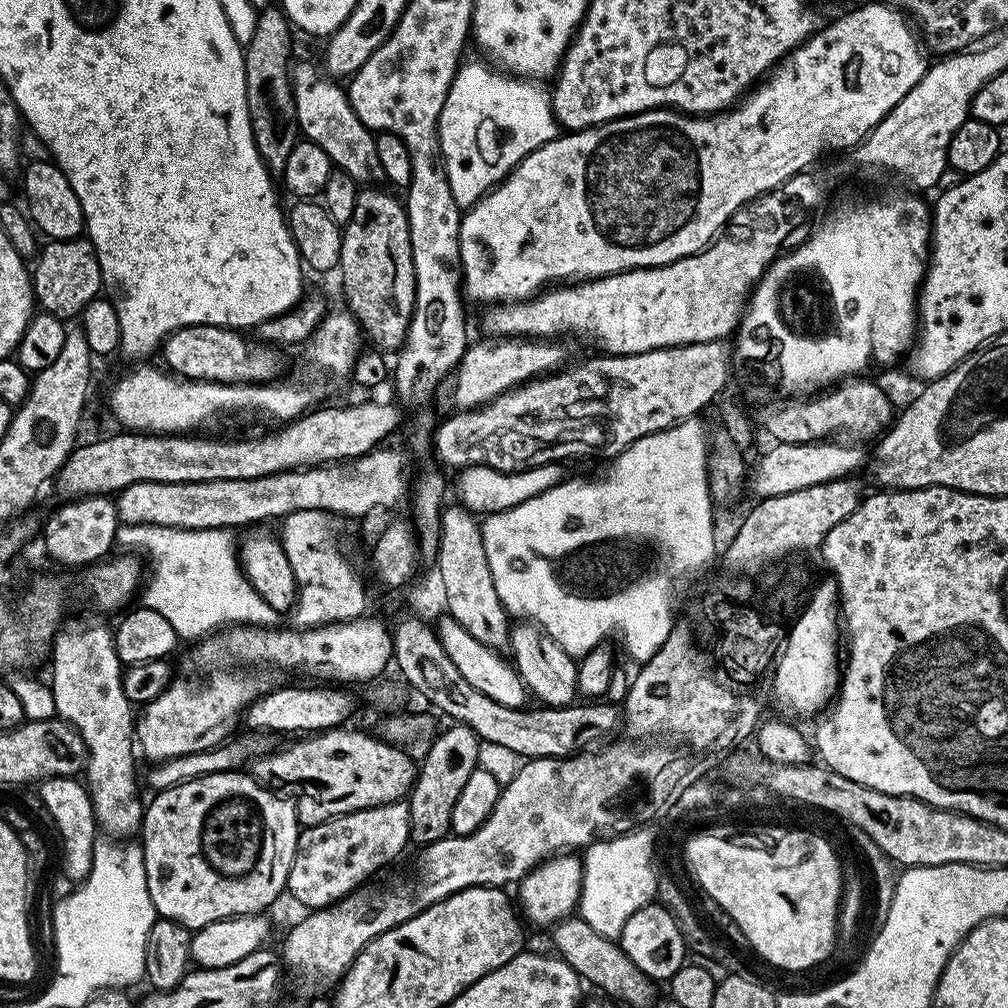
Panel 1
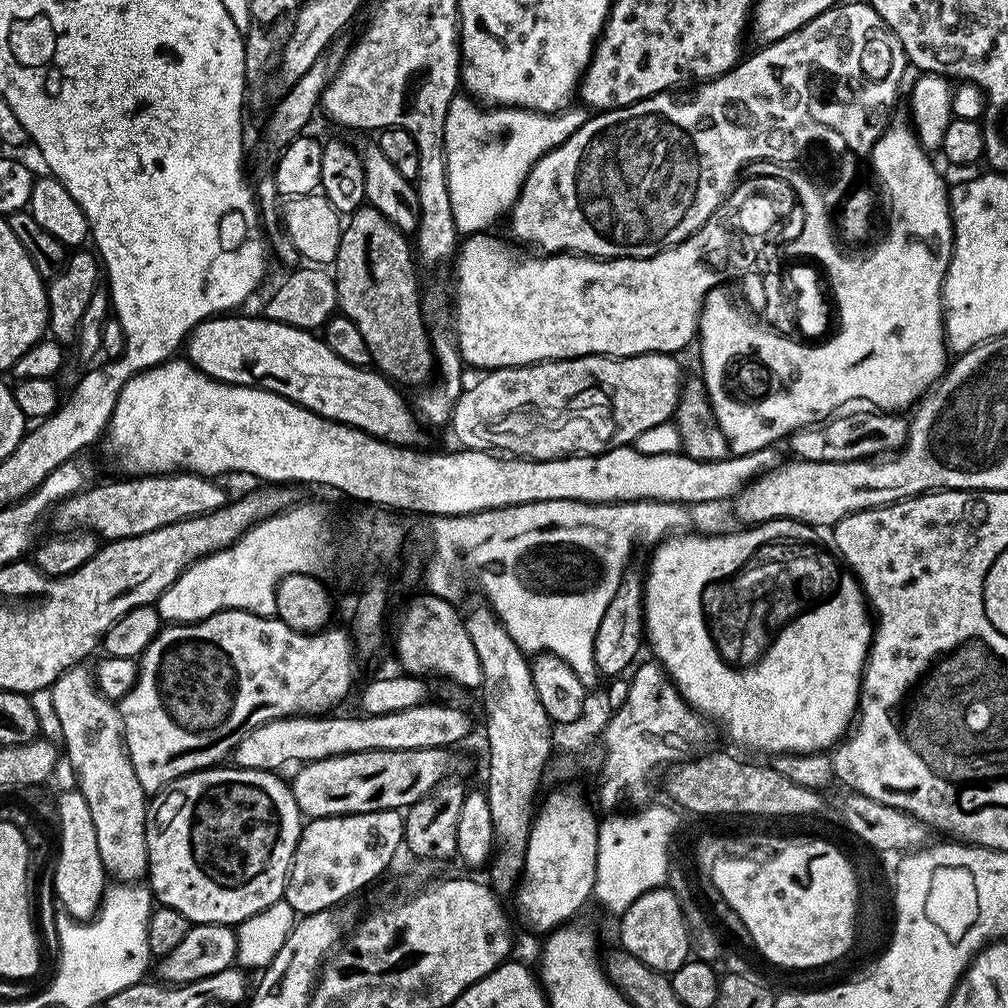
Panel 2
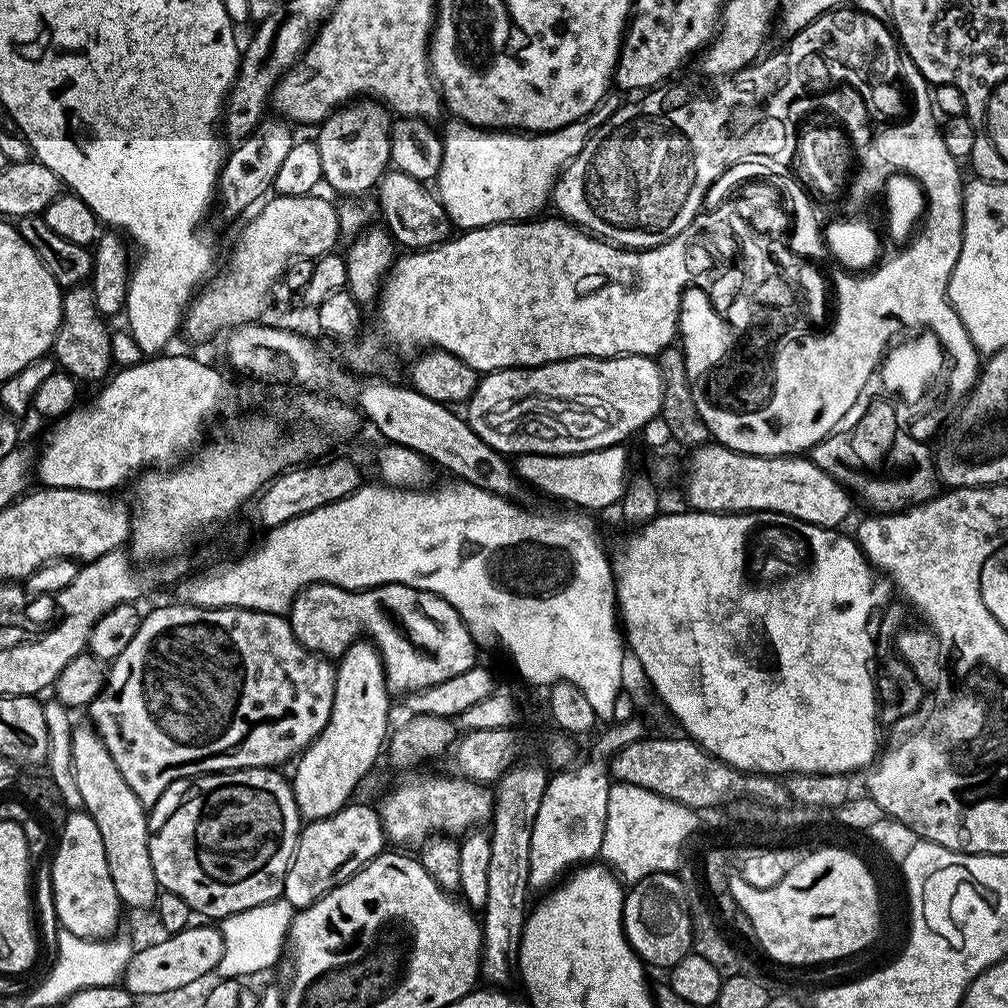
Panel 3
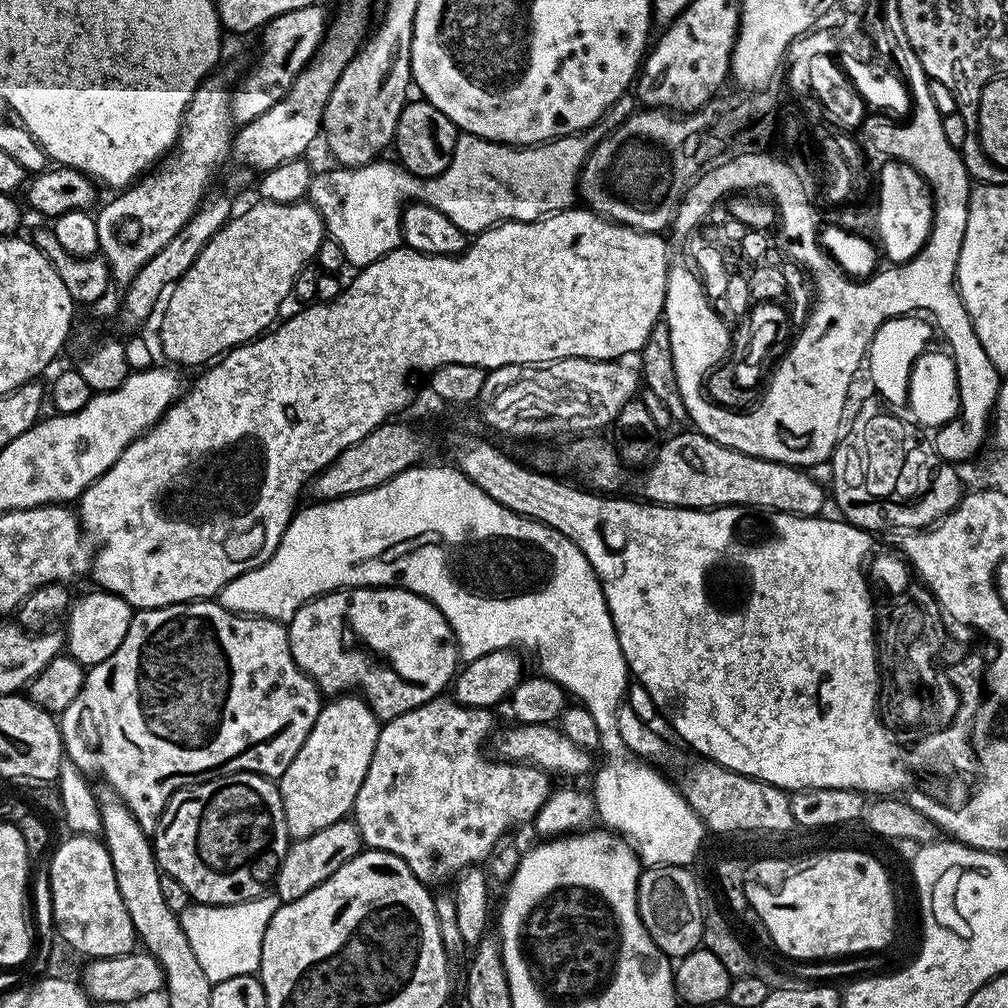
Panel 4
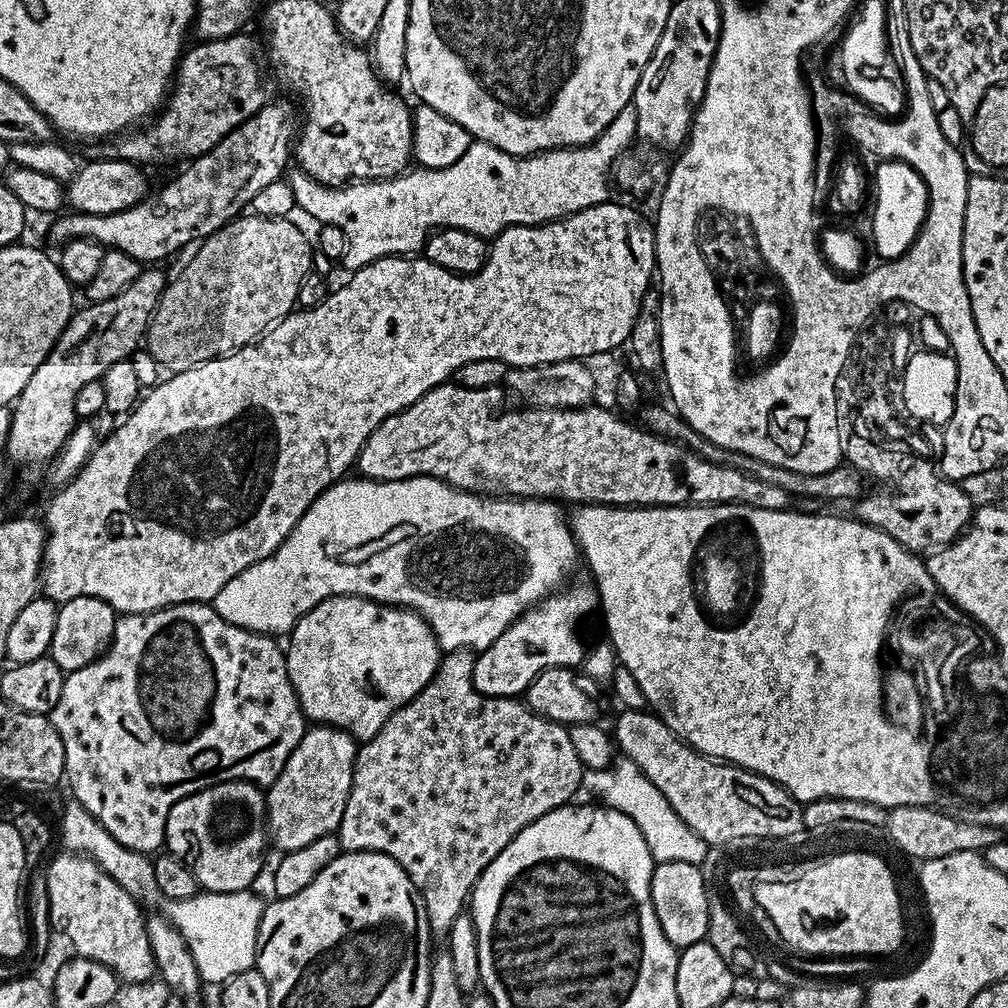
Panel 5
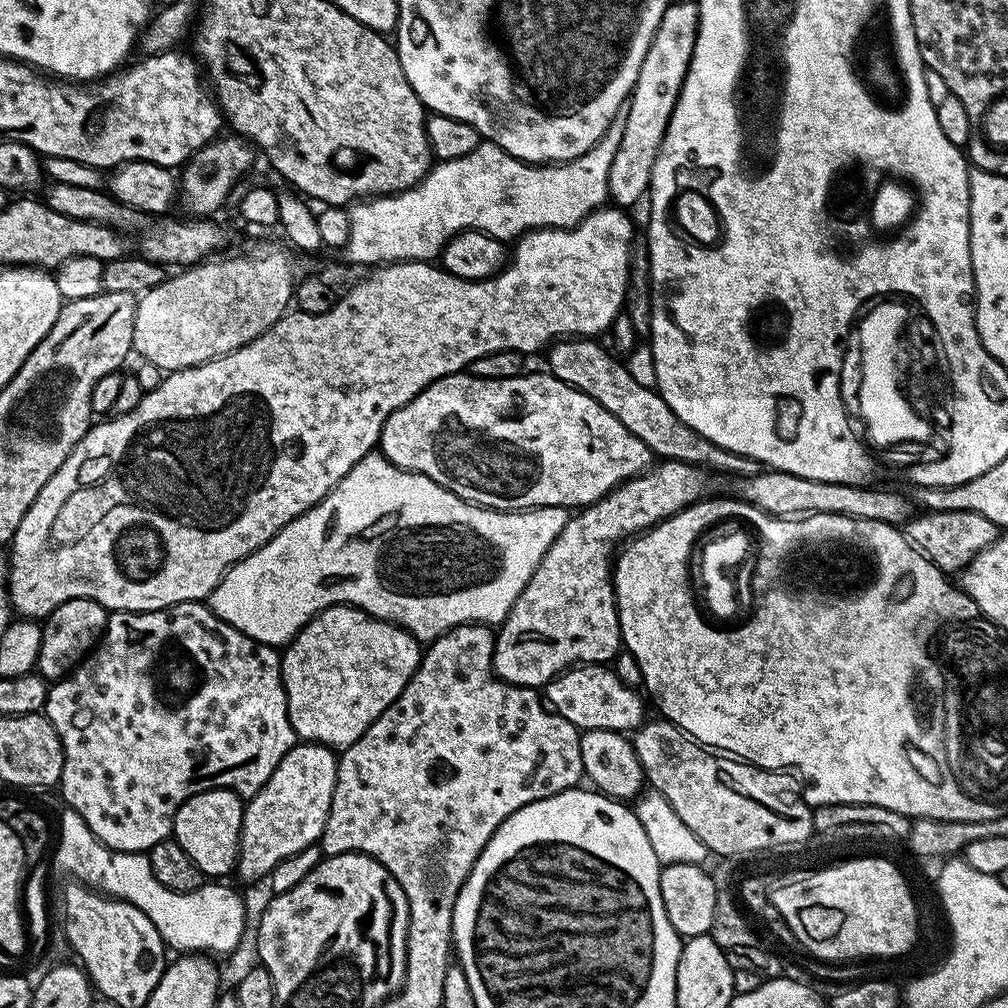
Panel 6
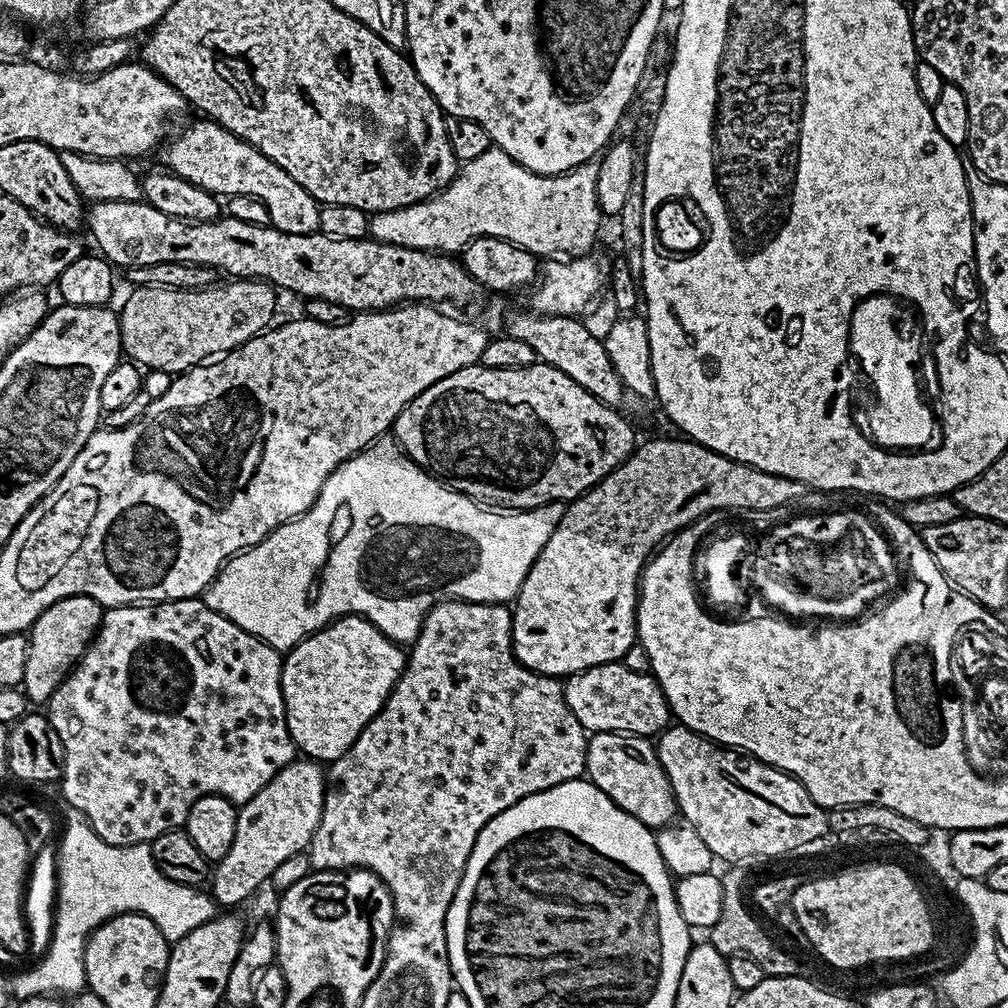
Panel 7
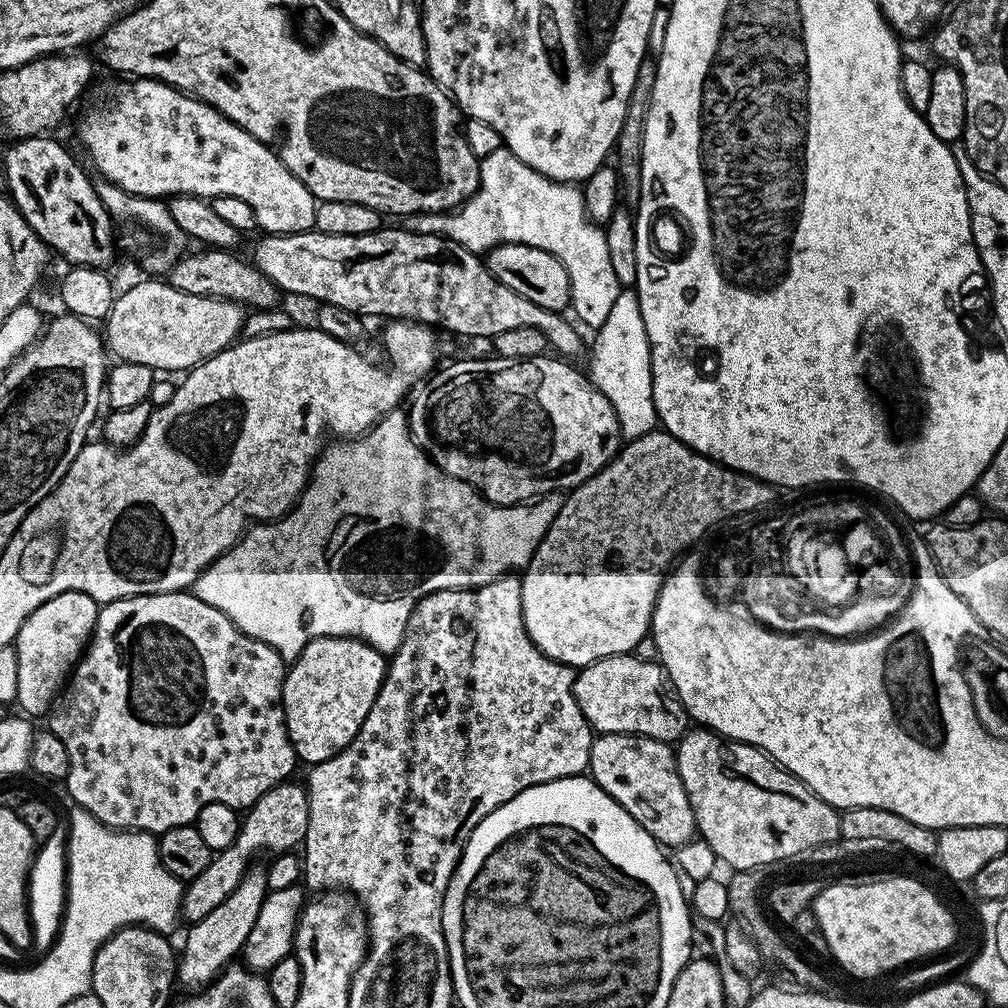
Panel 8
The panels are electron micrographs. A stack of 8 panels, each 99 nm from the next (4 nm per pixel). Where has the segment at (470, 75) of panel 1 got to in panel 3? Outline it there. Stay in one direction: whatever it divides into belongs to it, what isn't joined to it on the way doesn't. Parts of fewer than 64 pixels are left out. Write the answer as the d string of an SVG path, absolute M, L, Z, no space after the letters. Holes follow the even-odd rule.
M456 118L442 128L444 153L440 173L434 181L448 219L457 229L485 228L491 224L523 222L535 217L543 204L549 203L556 177L580 153L580 144L572 130L557 130L547 134L521 134L516 130L485 130Z

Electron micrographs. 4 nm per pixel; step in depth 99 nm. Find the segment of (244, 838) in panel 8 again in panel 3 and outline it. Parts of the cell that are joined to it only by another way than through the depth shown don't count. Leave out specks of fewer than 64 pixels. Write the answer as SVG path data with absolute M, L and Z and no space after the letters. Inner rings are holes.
M367 638L355 640L335 665L334 702L324 729L295 761L296 773L290 776L294 802L305 821L321 820L353 799L352 791L371 770L390 736L388 696L384 663L375 644Z

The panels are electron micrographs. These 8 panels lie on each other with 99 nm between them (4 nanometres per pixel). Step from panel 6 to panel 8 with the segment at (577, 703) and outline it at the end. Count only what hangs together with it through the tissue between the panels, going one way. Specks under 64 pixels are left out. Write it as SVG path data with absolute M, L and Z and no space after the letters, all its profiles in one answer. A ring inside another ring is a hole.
M625 654L587 664L579 669L574 694L588 725L600 734L623 732L676 742L690 727L688 712L677 698L664 665L655 660L644 661L633 654Z

